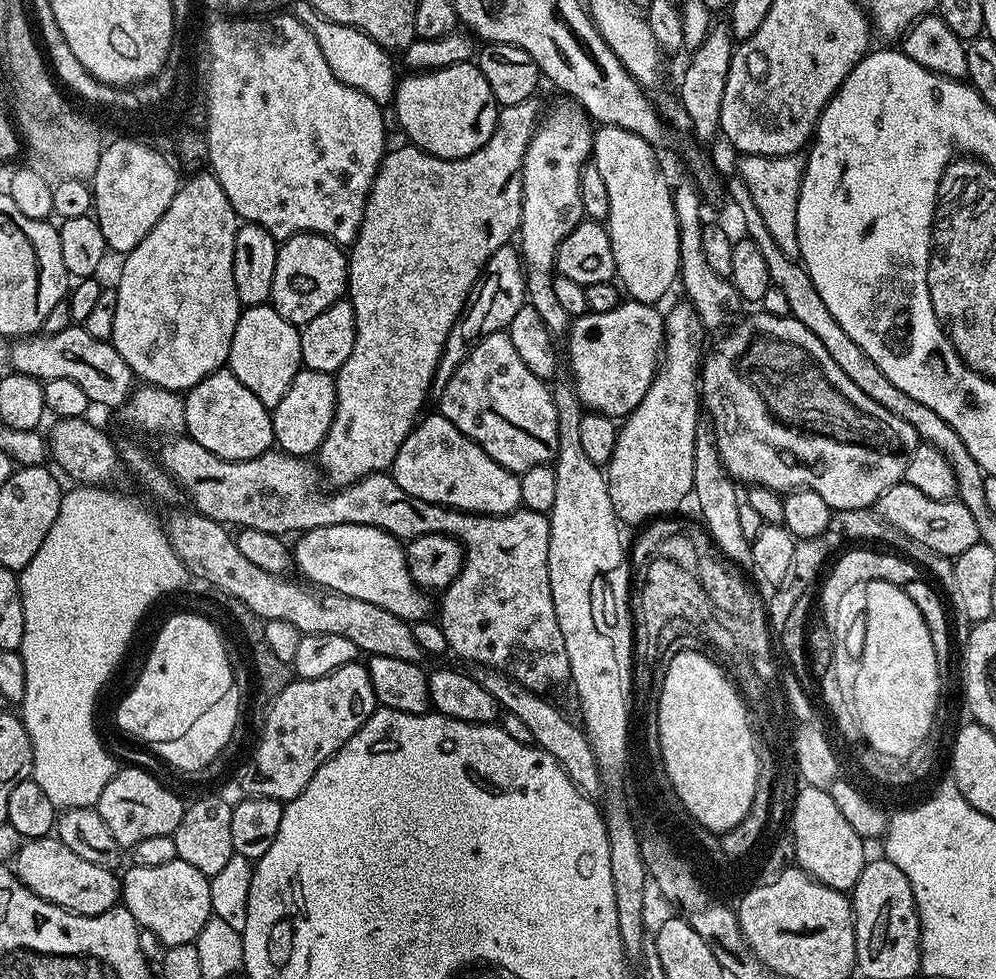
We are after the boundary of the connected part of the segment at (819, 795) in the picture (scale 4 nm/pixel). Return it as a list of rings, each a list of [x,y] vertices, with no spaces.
[[[804,786],[795,793],[790,815],[790,833],[796,851],[795,863],[803,872],[842,893],[847,893],[856,885],[866,863],[866,842],[856,833],[854,826],[846,822],[831,791]]]

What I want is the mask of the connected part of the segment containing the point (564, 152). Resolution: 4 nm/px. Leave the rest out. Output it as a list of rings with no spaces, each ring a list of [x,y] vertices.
[[[560,98],[552,109],[541,115],[536,133],[526,146],[522,166],[522,214],[518,247],[528,282],[528,300],[538,310],[553,337],[567,337],[570,317],[558,298],[554,298],[554,272],[558,246],[585,219],[580,193],[580,175],[592,154],[594,124],[587,112],[571,98]]]

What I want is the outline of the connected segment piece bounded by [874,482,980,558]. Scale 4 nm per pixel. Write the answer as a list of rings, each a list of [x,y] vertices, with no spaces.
[[[901,482],[890,486],[890,490],[886,490],[876,499],[874,511],[877,516],[890,522],[890,526],[902,530],[902,534],[906,534],[914,542],[930,546],[930,550],[949,558],[954,558],[962,554],[962,550],[970,550],[970,546],[980,543],[978,526],[970,510],[962,506],[959,498],[951,500],[926,498],[922,490]]]

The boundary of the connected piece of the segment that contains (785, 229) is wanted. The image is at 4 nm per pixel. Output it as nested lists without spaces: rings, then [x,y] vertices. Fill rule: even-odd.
[[[791,152],[785,156],[745,156],[741,155],[738,179],[746,182],[746,190],[754,197],[754,206],[770,230],[770,238],[783,254],[799,257],[798,246],[798,194],[804,177],[805,157],[800,152]]]

